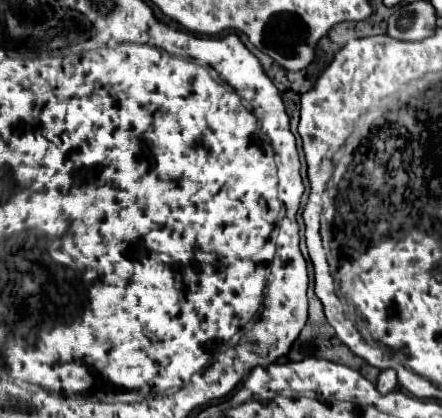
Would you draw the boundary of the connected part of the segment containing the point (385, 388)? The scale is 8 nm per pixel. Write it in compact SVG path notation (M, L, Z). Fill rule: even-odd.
M394 369L380 371L380 375L378 375L378 383L376 383L376 387L378 387L380 393L390 393L390 391L396 389L396 385L398 385L398 379L396 379Z

